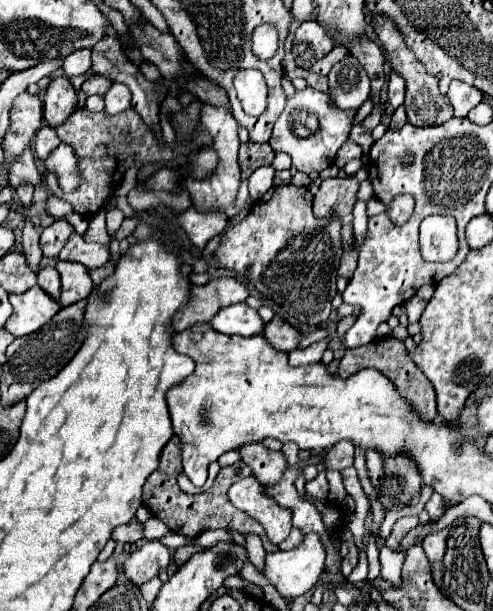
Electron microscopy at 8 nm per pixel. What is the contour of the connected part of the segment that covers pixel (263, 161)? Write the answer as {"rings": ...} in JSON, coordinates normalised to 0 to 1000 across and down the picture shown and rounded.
{"rings":[[[511,232],[487,236],[483,268],[487,268],[487,282],[491,282],[491,298],[499,298],[519,275],[548,272],[552,262],[556,262],[556,245],[548,242],[548,236],[540,236],[540,232],[535,236],[511,236]]]}

